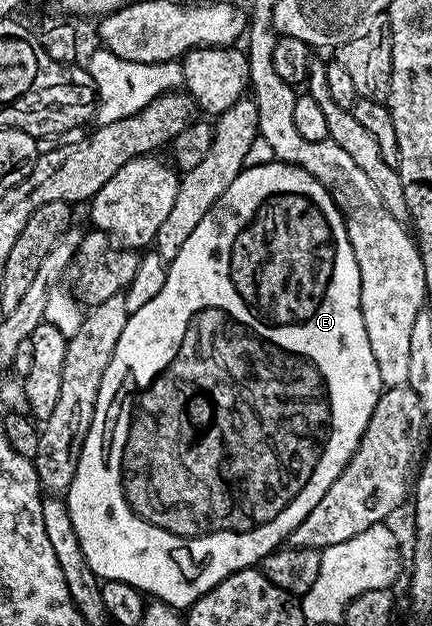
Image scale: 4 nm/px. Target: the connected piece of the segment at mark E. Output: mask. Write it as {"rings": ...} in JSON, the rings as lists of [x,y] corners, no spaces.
{"rings":[[[278,160],[270,161],[264,166],[248,165],[235,177],[233,184],[225,188],[217,204],[213,204],[213,208],[205,212],[201,224],[193,228],[189,240],[181,244],[181,252],[177,252],[177,256],[169,263],[165,276],[165,288],[161,288],[161,292],[157,292],[157,296],[153,296],[149,304],[144,304],[142,308],[137,308],[137,312],[127,315],[125,332],[121,332],[121,340],[117,340],[117,348],[113,348],[113,360],[109,360],[109,368],[105,368],[105,376],[101,376],[101,388],[97,392],[97,404],[93,408],[89,432],[85,436],[81,456],[77,460],[77,472],[73,476],[71,487],[65,492],[67,511],[73,520],[77,540],[81,540],[81,552],[85,552],[85,560],[93,573],[101,580],[124,582],[130,586],[136,586],[138,590],[143,591],[144,595],[176,608],[190,608],[198,598],[208,594],[214,586],[221,584],[231,574],[262,563],[265,555],[286,543],[293,528],[297,528],[297,524],[301,524],[301,520],[305,520],[309,512],[317,508],[317,500],[321,500],[321,496],[329,492],[333,480],[341,476],[345,464],[353,456],[373,416],[373,408],[377,408],[380,394],[385,389],[381,372],[377,370],[377,360],[373,358],[373,348],[369,348],[369,336],[365,336],[365,320],[361,316],[361,272],[357,268],[357,256],[353,256],[353,248],[349,244],[349,236],[341,212],[335,206],[329,192],[318,180],[309,176],[309,172],[305,172],[300,166],[289,166]]]}

